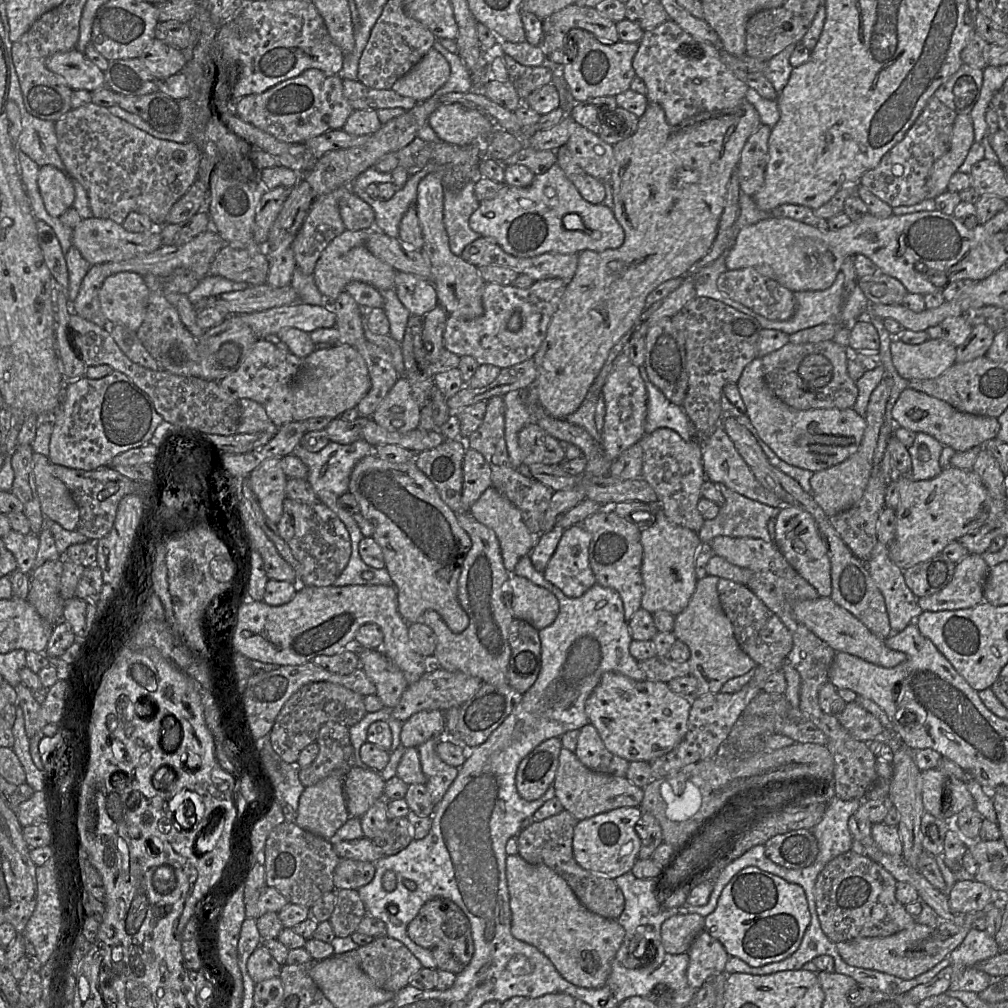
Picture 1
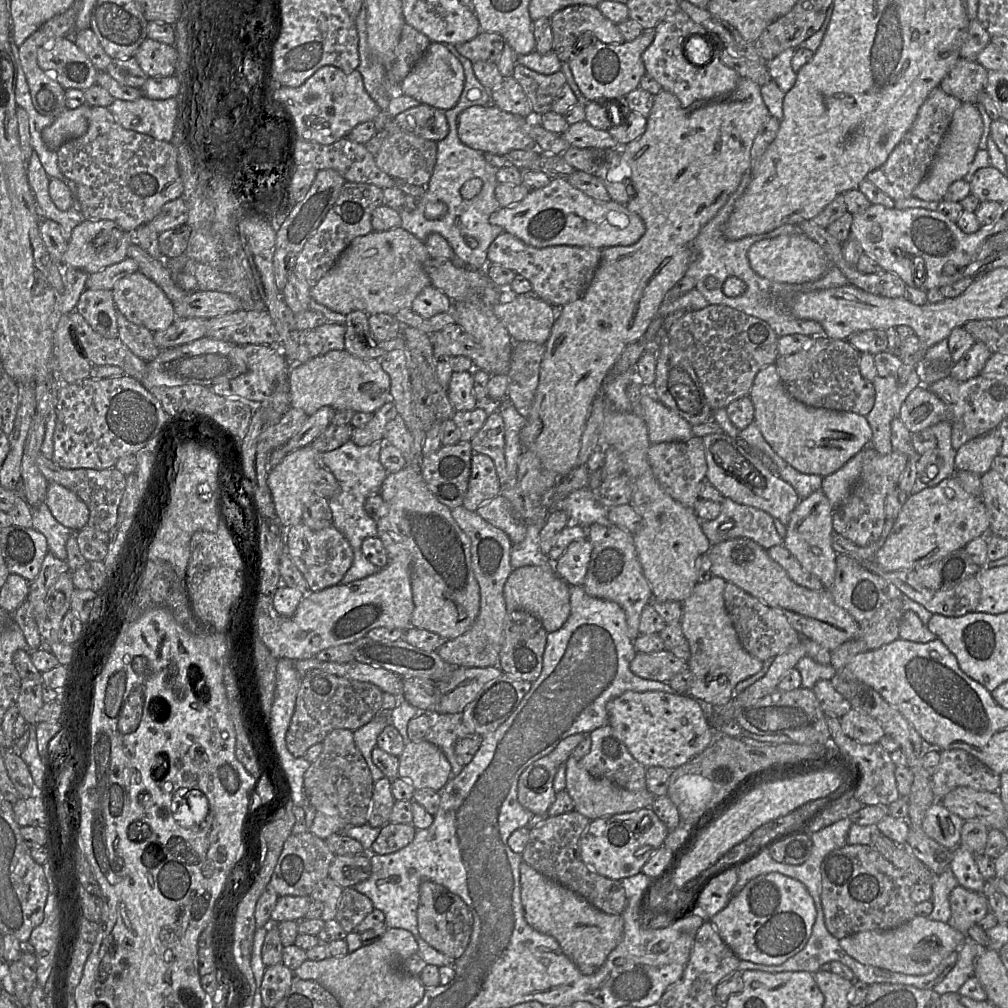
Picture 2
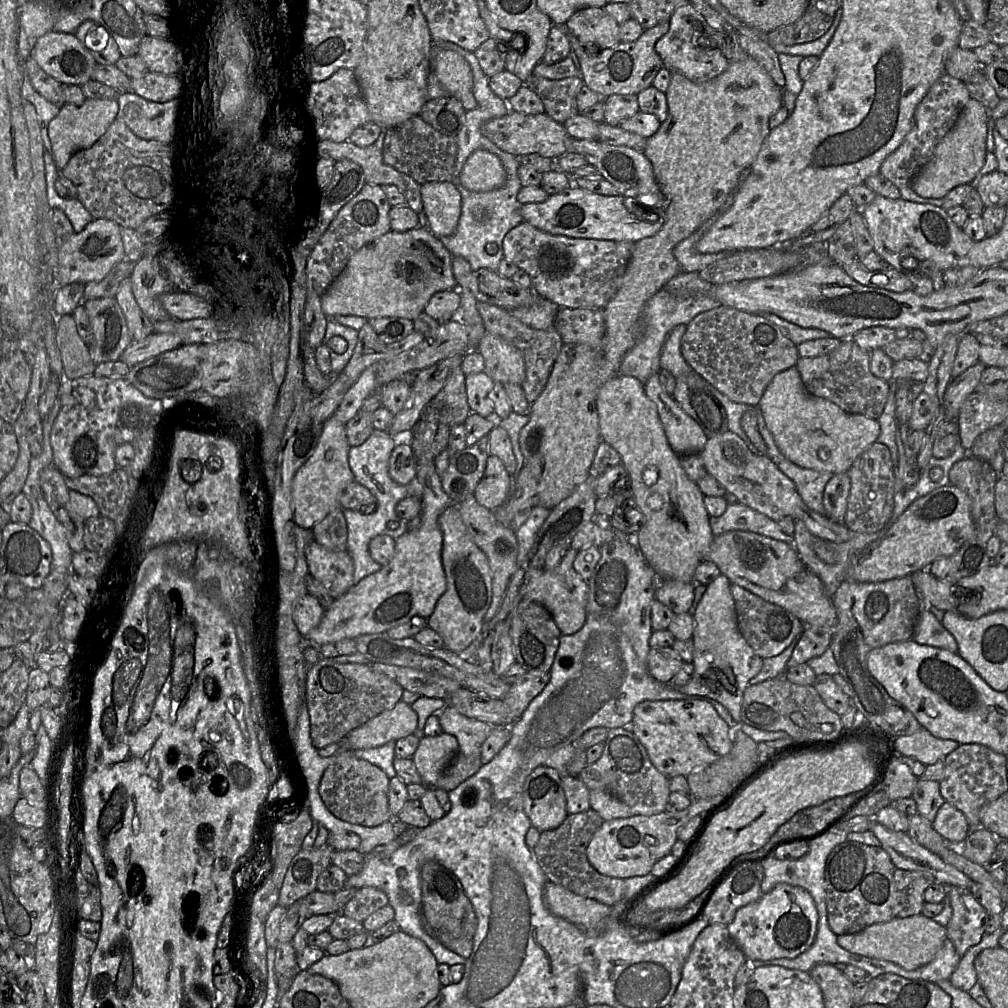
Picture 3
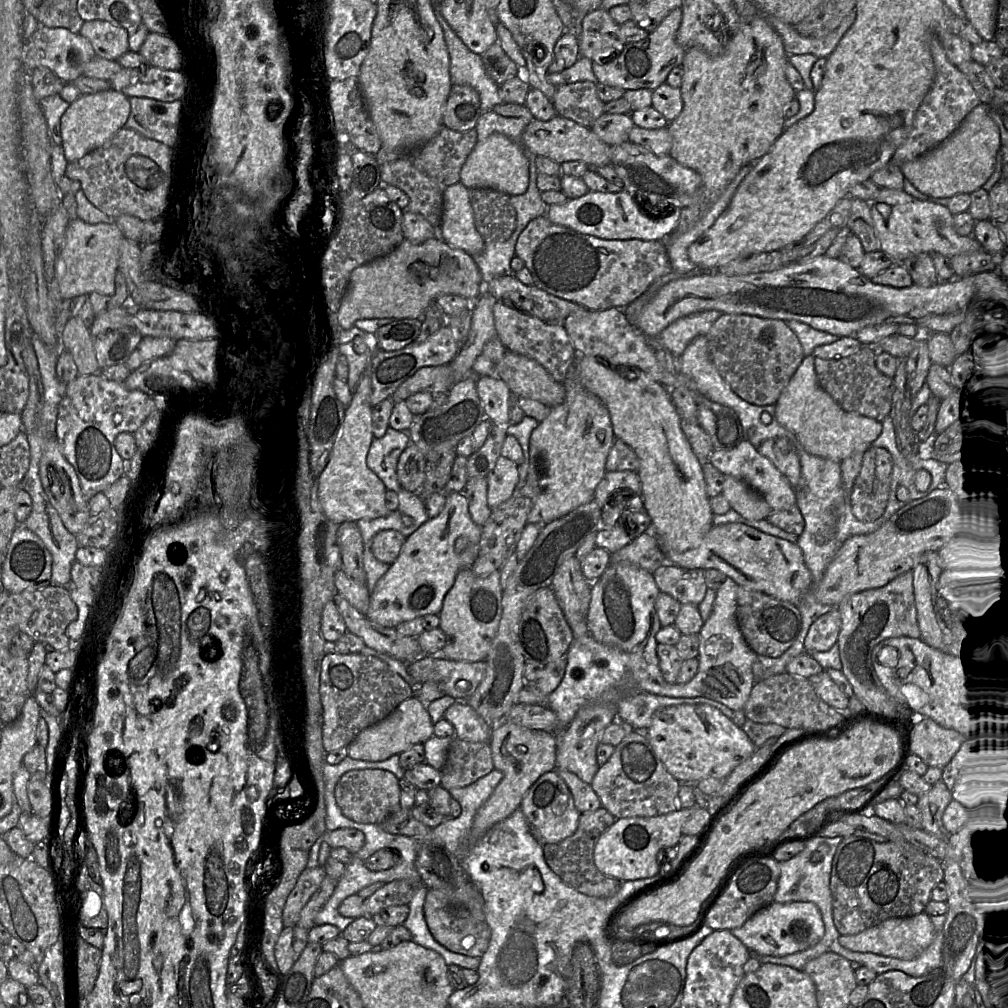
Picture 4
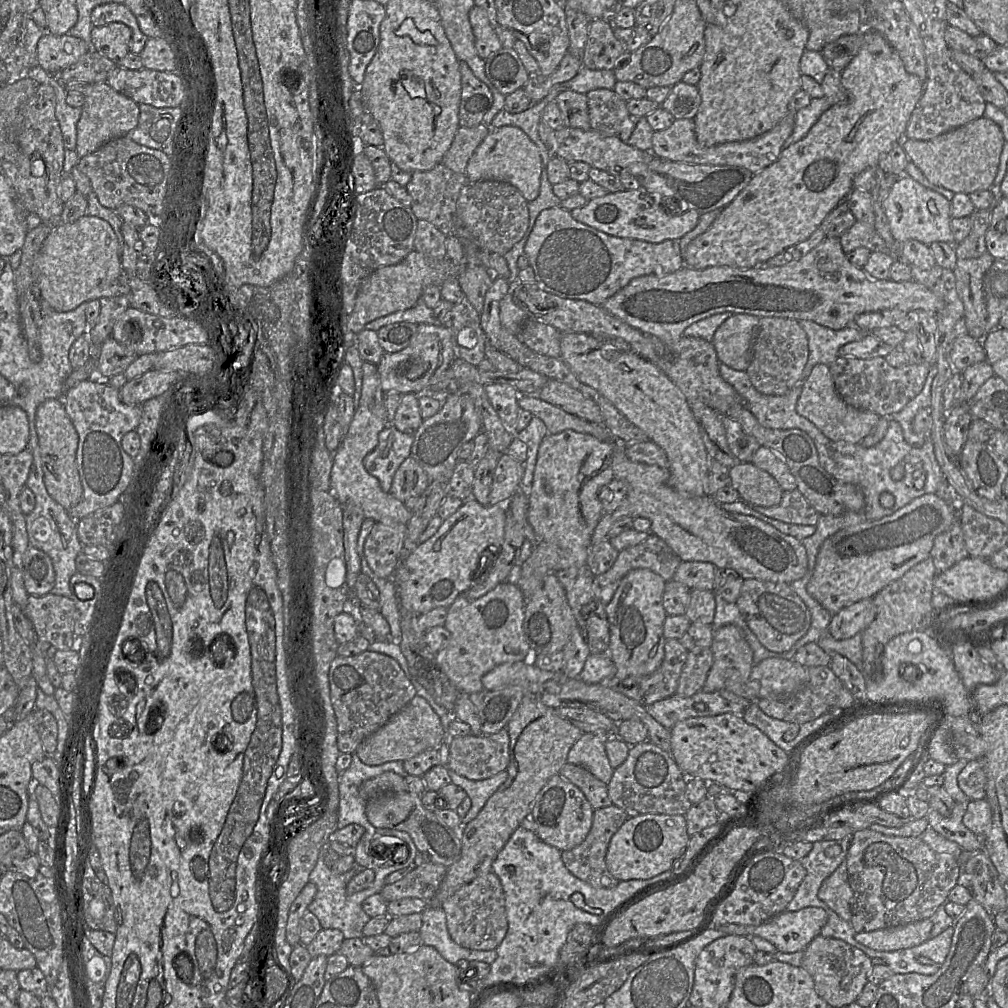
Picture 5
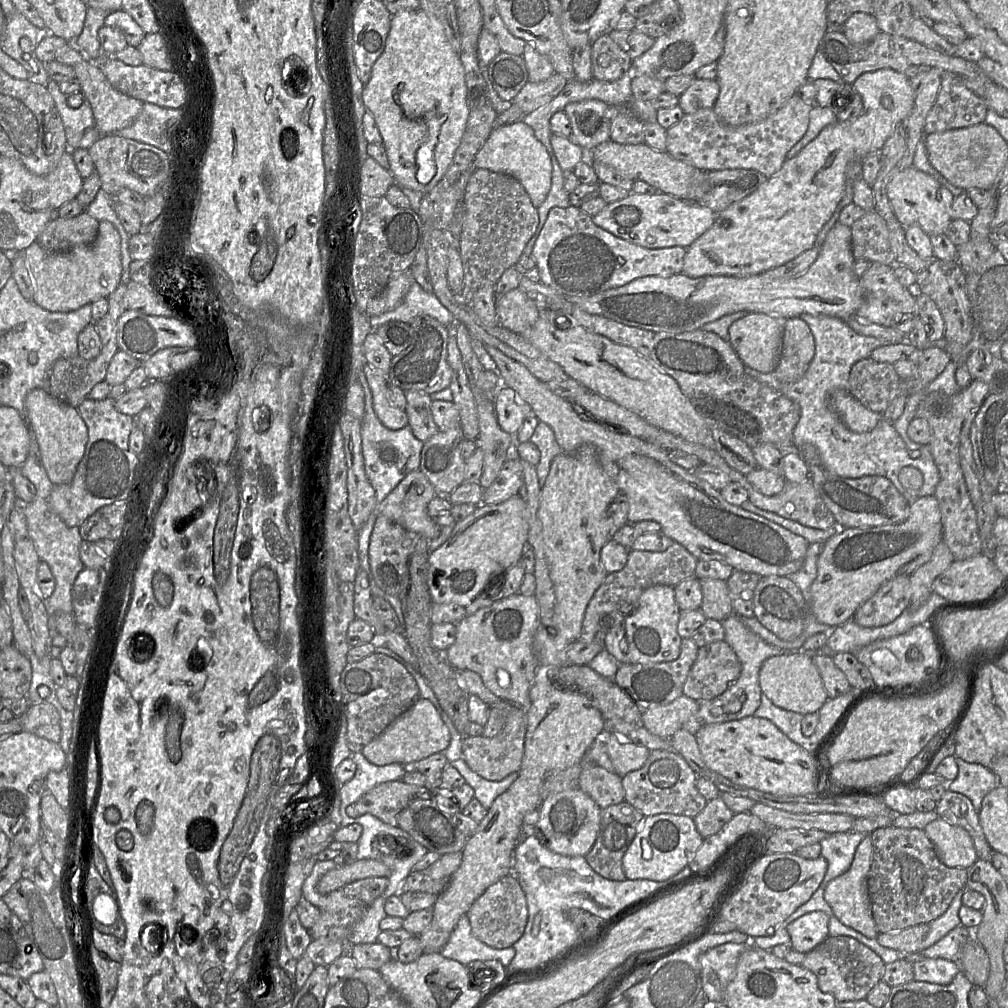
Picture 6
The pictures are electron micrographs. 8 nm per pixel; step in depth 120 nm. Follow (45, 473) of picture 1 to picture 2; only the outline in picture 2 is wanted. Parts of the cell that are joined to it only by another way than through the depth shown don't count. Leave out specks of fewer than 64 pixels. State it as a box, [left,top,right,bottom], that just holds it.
[45,482,89,531]

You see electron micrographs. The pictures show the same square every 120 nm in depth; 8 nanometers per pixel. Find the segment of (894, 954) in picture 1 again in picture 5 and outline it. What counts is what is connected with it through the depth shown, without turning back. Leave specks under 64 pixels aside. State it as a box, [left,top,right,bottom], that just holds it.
[855,919,932,951]

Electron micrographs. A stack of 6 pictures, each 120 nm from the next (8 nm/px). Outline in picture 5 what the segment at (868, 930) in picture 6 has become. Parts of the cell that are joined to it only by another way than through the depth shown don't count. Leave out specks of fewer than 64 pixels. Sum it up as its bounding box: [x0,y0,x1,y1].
[818,860,854,922]

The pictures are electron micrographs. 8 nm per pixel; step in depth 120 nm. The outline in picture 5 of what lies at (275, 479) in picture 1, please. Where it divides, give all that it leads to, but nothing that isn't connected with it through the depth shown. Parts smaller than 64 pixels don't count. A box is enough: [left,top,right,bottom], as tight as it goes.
[330,362,411,524]

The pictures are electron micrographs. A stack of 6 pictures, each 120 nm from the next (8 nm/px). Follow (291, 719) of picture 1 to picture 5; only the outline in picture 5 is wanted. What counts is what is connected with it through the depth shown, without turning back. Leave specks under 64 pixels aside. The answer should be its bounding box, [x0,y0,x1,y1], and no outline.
[329,652,416,754]

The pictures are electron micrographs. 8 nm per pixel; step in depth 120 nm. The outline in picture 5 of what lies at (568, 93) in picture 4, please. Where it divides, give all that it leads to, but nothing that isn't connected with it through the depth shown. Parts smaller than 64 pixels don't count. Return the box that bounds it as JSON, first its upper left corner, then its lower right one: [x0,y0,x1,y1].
[586,88,632,137]

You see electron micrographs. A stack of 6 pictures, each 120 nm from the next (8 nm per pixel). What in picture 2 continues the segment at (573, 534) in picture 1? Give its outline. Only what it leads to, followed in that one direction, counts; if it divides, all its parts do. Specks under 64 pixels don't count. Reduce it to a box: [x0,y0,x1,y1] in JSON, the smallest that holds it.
[553,539,593,586]

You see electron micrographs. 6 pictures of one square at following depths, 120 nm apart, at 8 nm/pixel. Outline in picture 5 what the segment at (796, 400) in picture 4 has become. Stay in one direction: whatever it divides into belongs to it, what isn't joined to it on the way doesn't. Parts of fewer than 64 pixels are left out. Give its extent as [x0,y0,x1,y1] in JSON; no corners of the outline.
[796,364,881,444]

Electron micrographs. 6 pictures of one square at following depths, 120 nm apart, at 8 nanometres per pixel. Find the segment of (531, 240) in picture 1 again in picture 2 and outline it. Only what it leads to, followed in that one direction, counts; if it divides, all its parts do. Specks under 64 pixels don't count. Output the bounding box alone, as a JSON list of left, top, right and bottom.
[489,178,646,249]

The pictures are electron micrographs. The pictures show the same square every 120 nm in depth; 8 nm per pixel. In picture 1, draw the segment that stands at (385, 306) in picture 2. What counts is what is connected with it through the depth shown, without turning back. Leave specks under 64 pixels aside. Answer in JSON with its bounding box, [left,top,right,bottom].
[313,226,396,301]

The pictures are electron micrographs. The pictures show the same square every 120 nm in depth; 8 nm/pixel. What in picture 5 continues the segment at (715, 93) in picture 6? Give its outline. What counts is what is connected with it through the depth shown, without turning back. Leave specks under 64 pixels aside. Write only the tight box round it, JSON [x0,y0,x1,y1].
[660,81,701,120]

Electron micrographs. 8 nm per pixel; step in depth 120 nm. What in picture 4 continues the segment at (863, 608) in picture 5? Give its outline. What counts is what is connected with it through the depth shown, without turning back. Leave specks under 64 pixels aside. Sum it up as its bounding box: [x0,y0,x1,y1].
[805,607,841,652]

